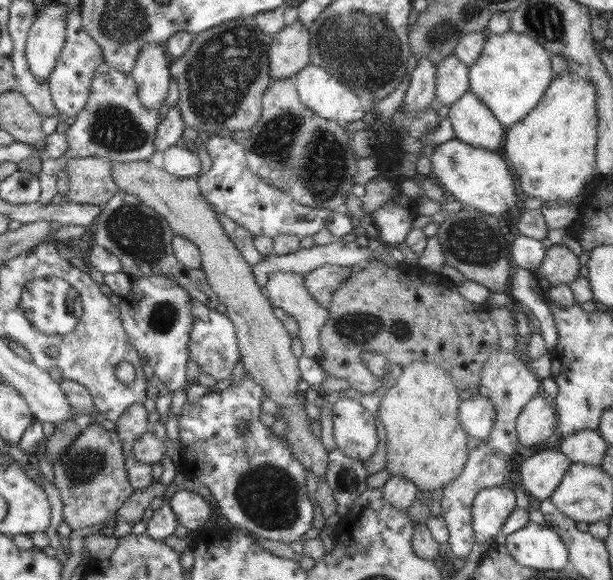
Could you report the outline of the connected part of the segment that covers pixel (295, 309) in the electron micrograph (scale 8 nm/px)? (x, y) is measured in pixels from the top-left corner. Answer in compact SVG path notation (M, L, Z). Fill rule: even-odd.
M275 271L269 273L269 278L264 289L273 307L285 310L299 324L298 338L301 340L303 355L320 360L321 345L319 345L319 332L325 327L329 319L329 309L319 305L319 301L309 293L305 285L305 275L295 272Z

